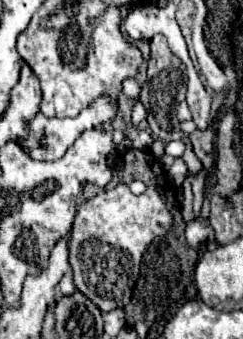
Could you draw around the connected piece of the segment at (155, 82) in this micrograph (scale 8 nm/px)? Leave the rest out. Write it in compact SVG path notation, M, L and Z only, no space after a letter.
M156 35L150 41L150 45L152 45L152 65L148 69L148 81L146 81L146 87L142 87L140 101L148 109L148 123L150 123L150 129L152 129L152 137L162 139L162 141L182 139L184 137L182 131L178 129L178 125L170 125L170 121L172 121L172 111L186 97L186 83L188 83L186 65L168 49L168 43L166 43L164 35Z

